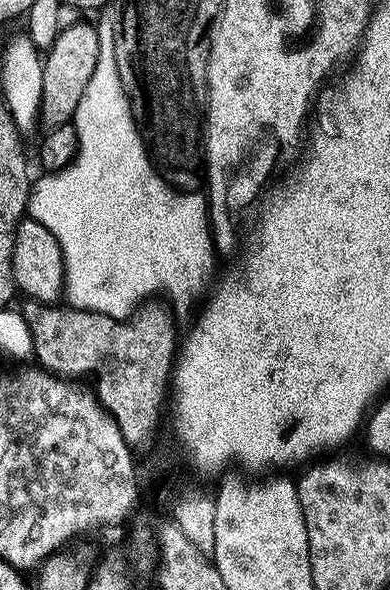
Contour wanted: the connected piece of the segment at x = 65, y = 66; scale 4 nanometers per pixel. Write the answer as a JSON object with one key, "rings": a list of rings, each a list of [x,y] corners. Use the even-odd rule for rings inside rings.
{"rings":[[[74,23],[63,26],[58,32],[56,41],[45,52],[42,59],[42,100],[38,117],[43,128],[64,125],[73,120],[84,89],[92,81],[96,61],[100,57],[100,32],[90,23]]]}

